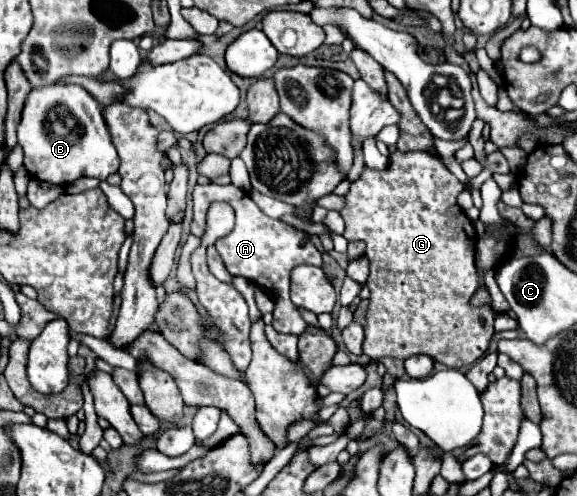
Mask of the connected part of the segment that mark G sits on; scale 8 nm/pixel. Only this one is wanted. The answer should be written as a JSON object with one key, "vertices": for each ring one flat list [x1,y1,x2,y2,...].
{"vertices":[[395,152,389,156,389,166,387,170,369,170,365,168,361,178,357,182,351,184,349,192,345,194,345,206,343,210,339,212,345,220,345,238,347,240,363,240,367,244,367,250,365,250,365,256,369,260,369,280,367,280,367,288,371,290,371,296,369,296,369,308,367,308,367,324,365,324,365,342,363,342,363,352,371,358,371,360,379,360,379,358,399,358,399,360,405,360,409,356,415,356,415,354,427,354,431,356,435,362,441,362,445,364,447,368,465,368,465,366,471,366,473,362,477,362,479,358,483,358,489,350,489,344,491,344,491,338,493,338,493,320,495,320,495,314,489,306,483,306,483,308,471,308,471,298,473,294,481,288,481,280,477,276,477,270,475,270,475,226,473,222,467,218,467,214,461,210,461,206,457,204,457,196,459,192,463,190,463,184,445,168,445,164,429,154,429,152]]}

